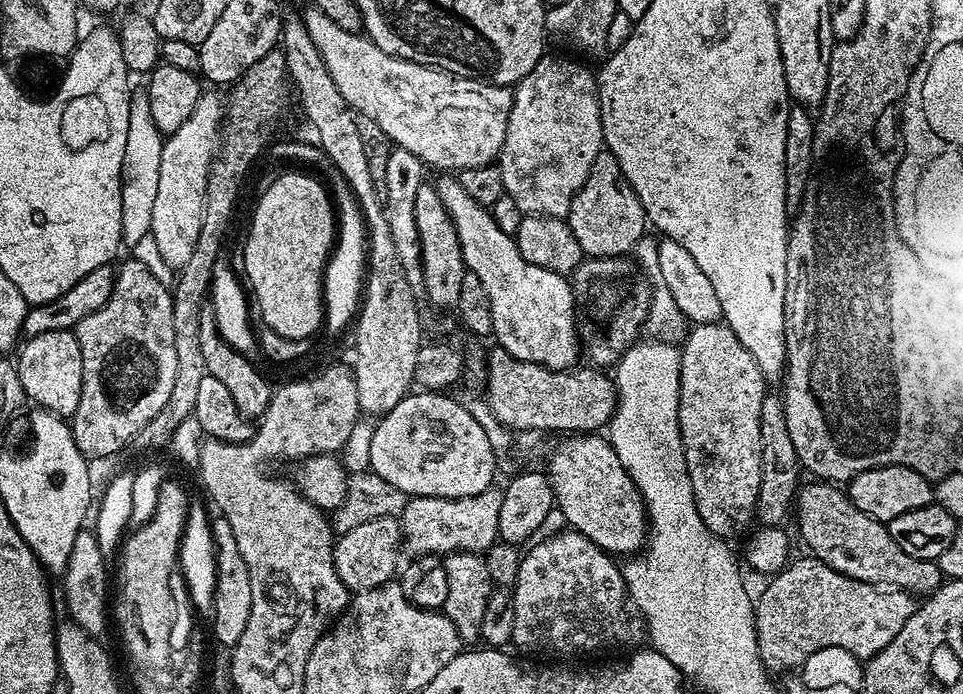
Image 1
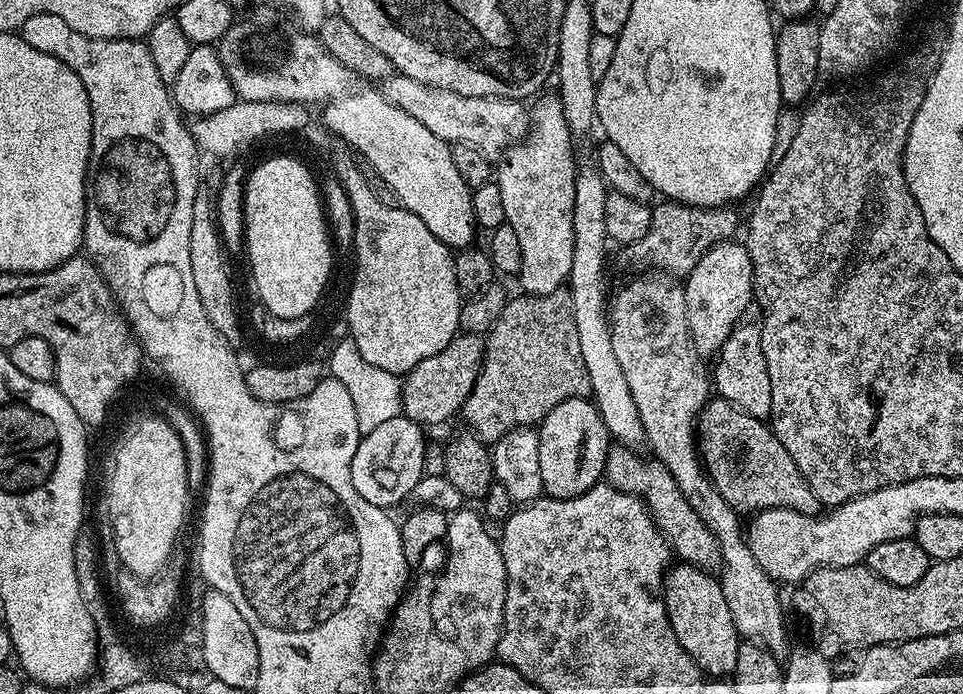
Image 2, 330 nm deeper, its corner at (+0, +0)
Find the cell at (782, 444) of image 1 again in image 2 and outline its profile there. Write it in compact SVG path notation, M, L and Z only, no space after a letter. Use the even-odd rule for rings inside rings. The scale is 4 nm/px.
M753 302L734 322L730 338L722 342L720 351L715 357L716 376L714 372L714 392L719 399L733 404L738 410L754 418L767 421L772 415L770 398L770 370L766 370L766 354L762 354L762 322L764 315L760 305Z

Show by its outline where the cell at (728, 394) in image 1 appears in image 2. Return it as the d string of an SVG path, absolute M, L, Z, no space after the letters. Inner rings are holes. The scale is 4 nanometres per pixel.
M735 239L721 240L706 250L698 266L694 266L682 284L692 347L704 358L719 353L722 342L726 342L726 338L730 338L730 330L734 330L734 322L738 322L738 318L754 300L752 259L747 247L743 243L736 243Z

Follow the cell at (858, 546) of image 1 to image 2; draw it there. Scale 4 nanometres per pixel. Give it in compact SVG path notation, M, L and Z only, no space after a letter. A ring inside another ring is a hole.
M719 398L709 399L696 421L698 451L704 471L722 498L737 513L755 514L768 508L794 510L803 516L815 516L818 501L814 490L802 478L794 458L778 442L776 433L765 421L754 418Z

